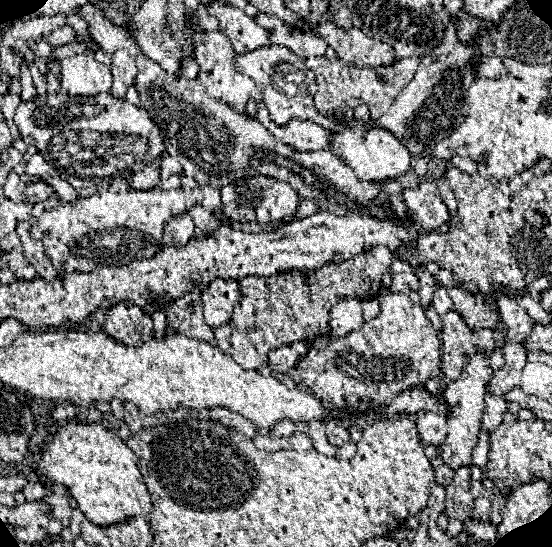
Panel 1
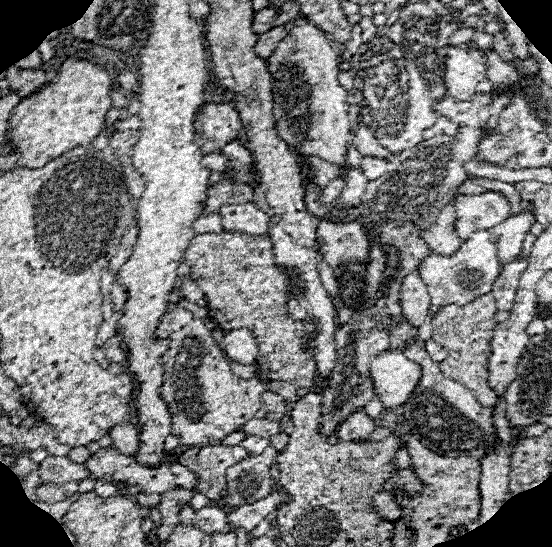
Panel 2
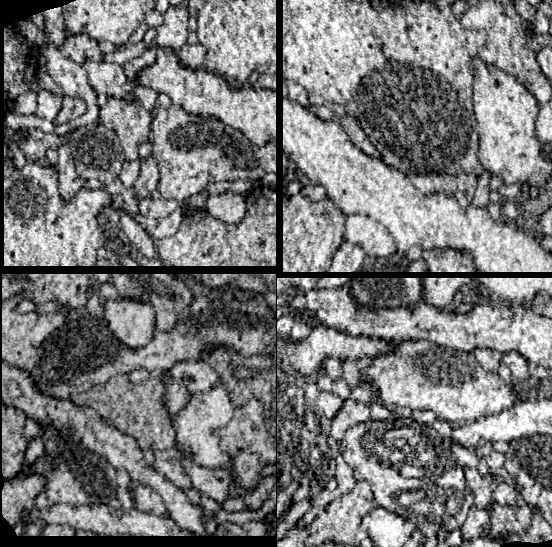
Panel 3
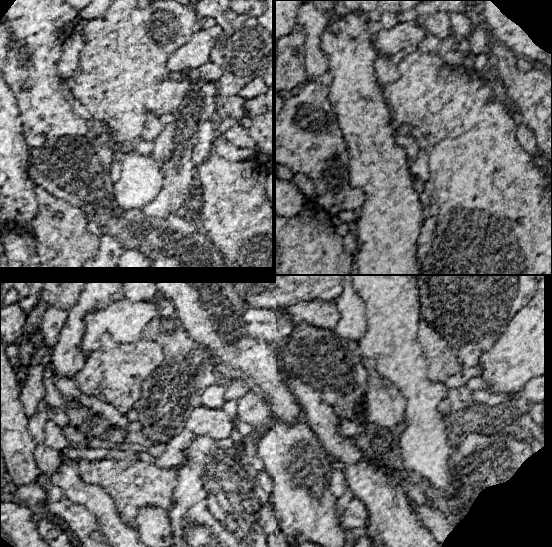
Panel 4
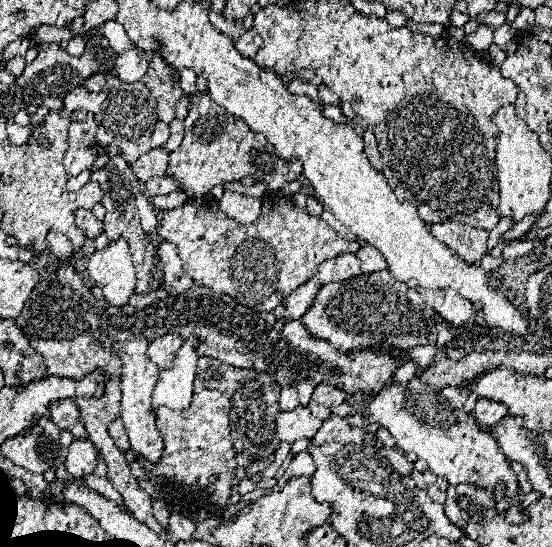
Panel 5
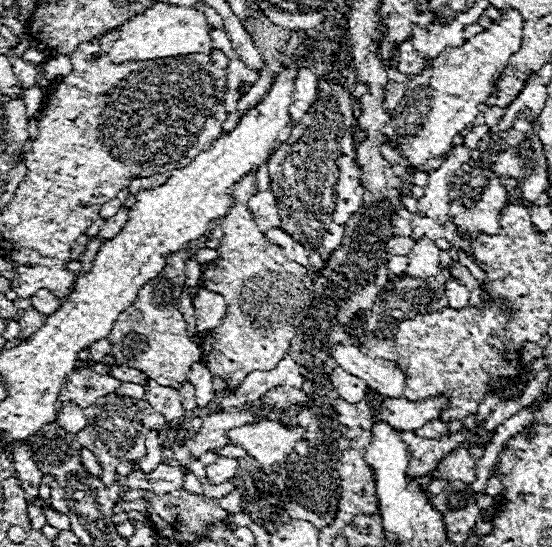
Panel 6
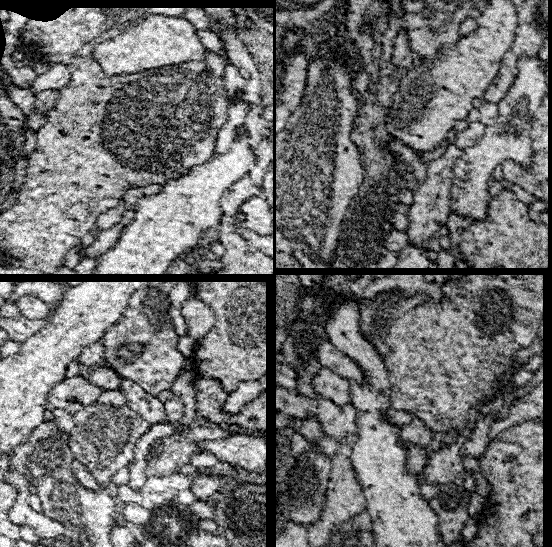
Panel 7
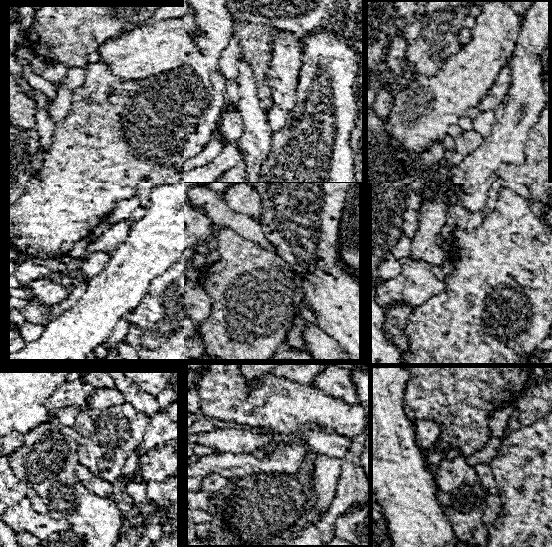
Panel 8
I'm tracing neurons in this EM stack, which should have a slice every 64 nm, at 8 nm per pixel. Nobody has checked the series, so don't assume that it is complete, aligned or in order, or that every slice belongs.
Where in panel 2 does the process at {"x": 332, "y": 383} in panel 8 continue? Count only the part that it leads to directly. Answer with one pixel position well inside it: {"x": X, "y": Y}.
{"x": 415, "y": 301}

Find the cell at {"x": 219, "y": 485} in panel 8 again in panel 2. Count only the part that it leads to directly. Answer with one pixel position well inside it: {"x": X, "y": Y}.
{"x": 359, "y": 426}

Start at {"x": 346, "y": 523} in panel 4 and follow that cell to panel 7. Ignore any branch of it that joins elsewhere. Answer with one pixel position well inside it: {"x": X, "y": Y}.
{"x": 403, "y": 58}

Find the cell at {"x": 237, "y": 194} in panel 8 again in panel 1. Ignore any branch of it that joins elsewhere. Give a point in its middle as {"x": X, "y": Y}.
{"x": 219, "y": 297}

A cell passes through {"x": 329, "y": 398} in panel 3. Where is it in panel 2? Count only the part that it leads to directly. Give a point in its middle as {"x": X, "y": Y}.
{"x": 374, "y": 167}

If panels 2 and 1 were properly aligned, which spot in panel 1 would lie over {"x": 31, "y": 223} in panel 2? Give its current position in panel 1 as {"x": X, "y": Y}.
{"x": 212, "y": 516}

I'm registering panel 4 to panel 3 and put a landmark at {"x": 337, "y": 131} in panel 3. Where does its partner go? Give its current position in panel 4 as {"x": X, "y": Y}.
{"x": 417, "y": 227}

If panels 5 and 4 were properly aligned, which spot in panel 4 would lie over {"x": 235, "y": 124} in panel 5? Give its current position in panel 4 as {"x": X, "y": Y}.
{"x": 329, "y": 129}

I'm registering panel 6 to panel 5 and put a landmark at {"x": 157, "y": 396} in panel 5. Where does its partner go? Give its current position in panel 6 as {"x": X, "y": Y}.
{"x": 400, "y": 391}

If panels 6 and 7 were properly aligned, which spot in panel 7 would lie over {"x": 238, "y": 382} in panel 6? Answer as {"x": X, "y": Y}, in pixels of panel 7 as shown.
{"x": 228, "y": 390}

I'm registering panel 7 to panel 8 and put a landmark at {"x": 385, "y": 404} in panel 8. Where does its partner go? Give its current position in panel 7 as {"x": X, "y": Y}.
{"x": 372, "y": 402}

